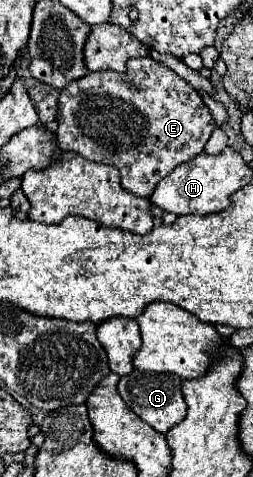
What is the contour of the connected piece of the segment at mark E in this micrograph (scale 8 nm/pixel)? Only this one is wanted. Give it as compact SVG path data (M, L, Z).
M150 56L128 60L126 72L90 72L80 80L70 82L58 98L56 138L60 148L74 150L92 162L116 166L120 170L122 188L140 198L150 198L156 184L168 176L170 170L200 154L214 128L216 122L200 94L174 70L152 60Z

